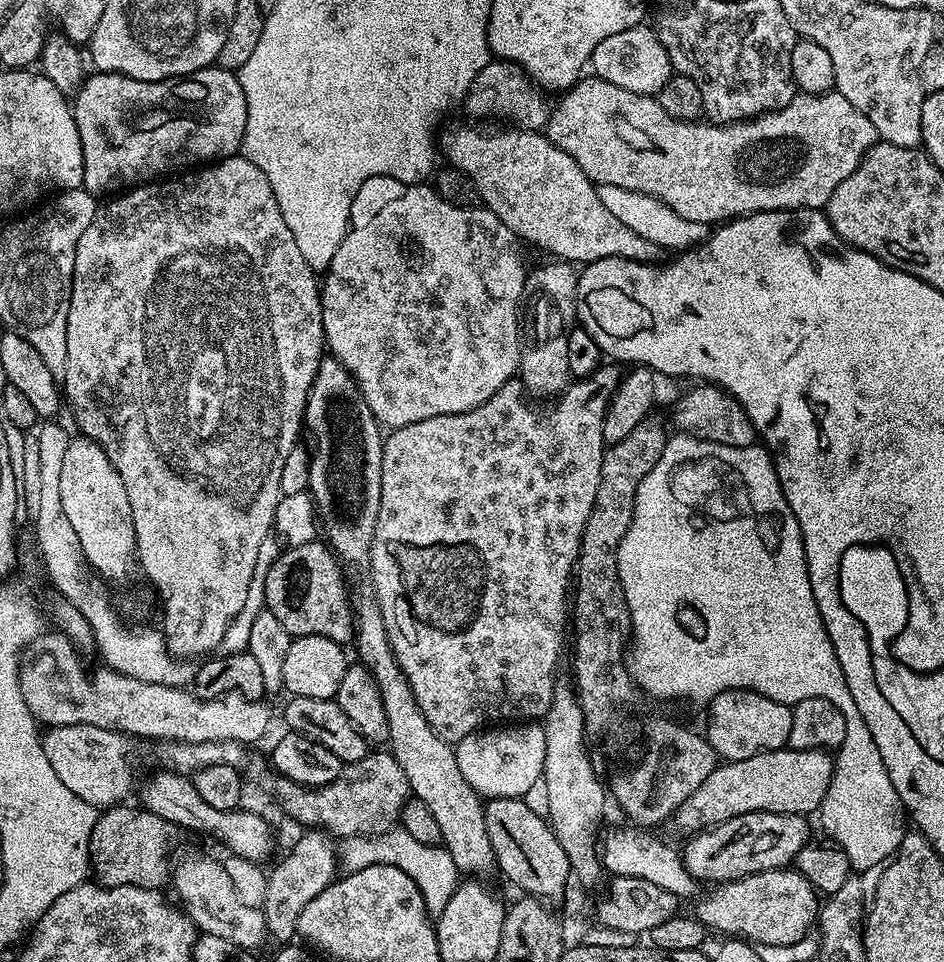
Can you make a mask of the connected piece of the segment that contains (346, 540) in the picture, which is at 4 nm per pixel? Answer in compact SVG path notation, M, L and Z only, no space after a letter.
M331 358L321 360L318 366L318 374L310 386L310 394L308 395L306 410L304 411L303 427L306 429L306 436L312 439L312 444L310 443L310 459L308 461L308 492L312 497L312 503L315 507L319 523L322 525L323 535L324 532L328 535L326 543L349 569L351 569L350 567L367 569L370 564L374 526L378 522L378 506L380 505L380 495L382 494L382 450L384 449L384 436L382 435L381 425L377 424L376 419L372 417L370 406L366 406L360 389L356 387L355 378L337 360Z

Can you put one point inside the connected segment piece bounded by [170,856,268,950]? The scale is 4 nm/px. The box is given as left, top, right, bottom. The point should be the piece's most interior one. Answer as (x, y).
(206, 894)

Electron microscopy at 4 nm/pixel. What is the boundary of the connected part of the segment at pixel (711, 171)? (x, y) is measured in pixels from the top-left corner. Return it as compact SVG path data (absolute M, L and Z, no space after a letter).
M591 74L577 80L559 100L548 120L548 140L558 150L566 150L593 184L622 186L627 192L653 196L670 206L674 214L709 226L719 226L752 212L823 209L830 202L830 194L858 170L862 158L878 143L870 118L854 110L842 93L835 90L821 96L798 94L782 110L763 112L752 120L738 120L735 124L670 118L659 99L622 90L622 86Z

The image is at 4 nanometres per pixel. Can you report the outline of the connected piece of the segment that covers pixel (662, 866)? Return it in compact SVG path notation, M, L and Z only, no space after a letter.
M627 826L628 828L616 828L613 832L603 833L602 836L602 864L609 868L612 876L633 876L642 878L646 882L654 882L654 886L662 886L662 890L670 890L670 894L681 898L696 898L701 895L701 881L695 880L686 870L682 852L679 847L671 848L663 844L651 831Z

